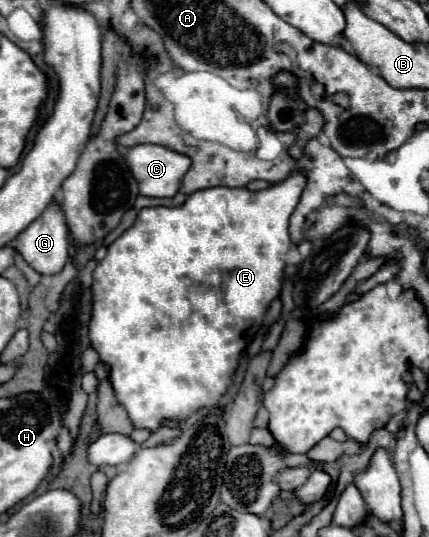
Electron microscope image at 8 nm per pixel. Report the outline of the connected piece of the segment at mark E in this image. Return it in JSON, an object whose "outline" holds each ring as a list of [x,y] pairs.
{"outline":[[[293,170],[285,182],[279,182],[275,186],[269,186],[259,192],[249,192],[247,188],[227,188],[227,186],[215,186],[209,190],[199,190],[191,194],[183,206],[177,208],[143,208],[139,210],[139,216],[135,224],[125,230],[109,248],[107,256],[97,264],[93,272],[93,316],[89,324],[89,338],[93,348],[99,352],[101,362],[111,366],[109,380],[113,384],[113,390],[117,394],[117,400],[125,406],[129,412],[129,418],[133,420],[135,428],[149,428],[157,430],[163,418],[187,418],[199,408],[211,408],[215,406],[221,396],[227,392],[227,386],[231,382],[231,376],[237,368],[237,358],[249,344],[249,338],[255,336],[259,330],[265,310],[273,298],[281,292],[281,276],[285,266],[285,254],[289,252],[291,240],[289,240],[289,218],[293,210],[299,204],[299,198],[303,194],[303,188],[307,184],[307,176],[303,170]]]}

